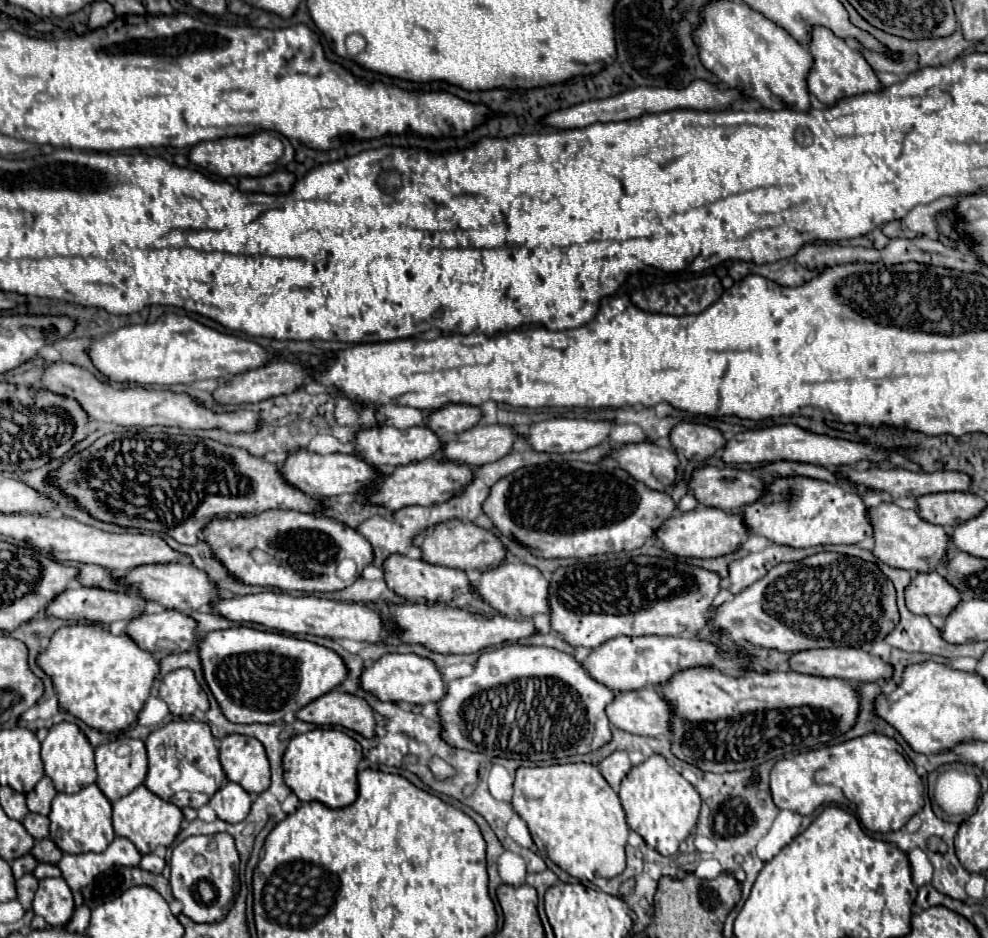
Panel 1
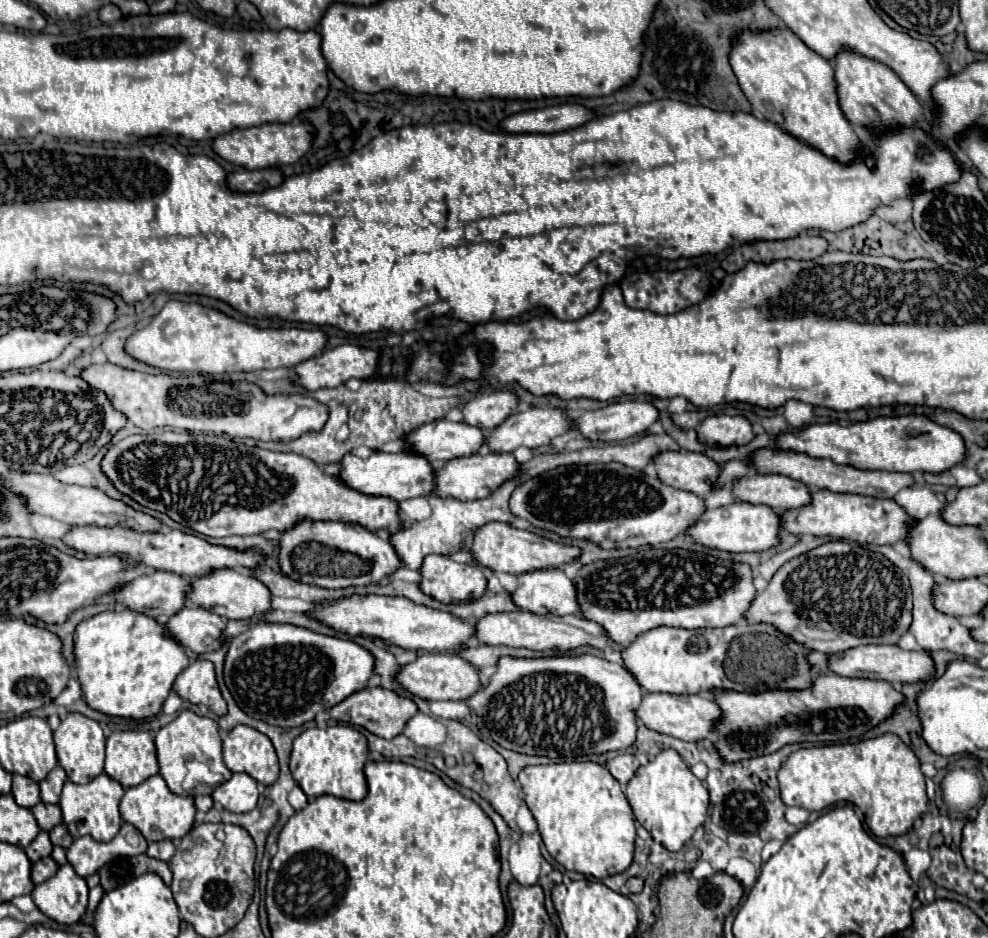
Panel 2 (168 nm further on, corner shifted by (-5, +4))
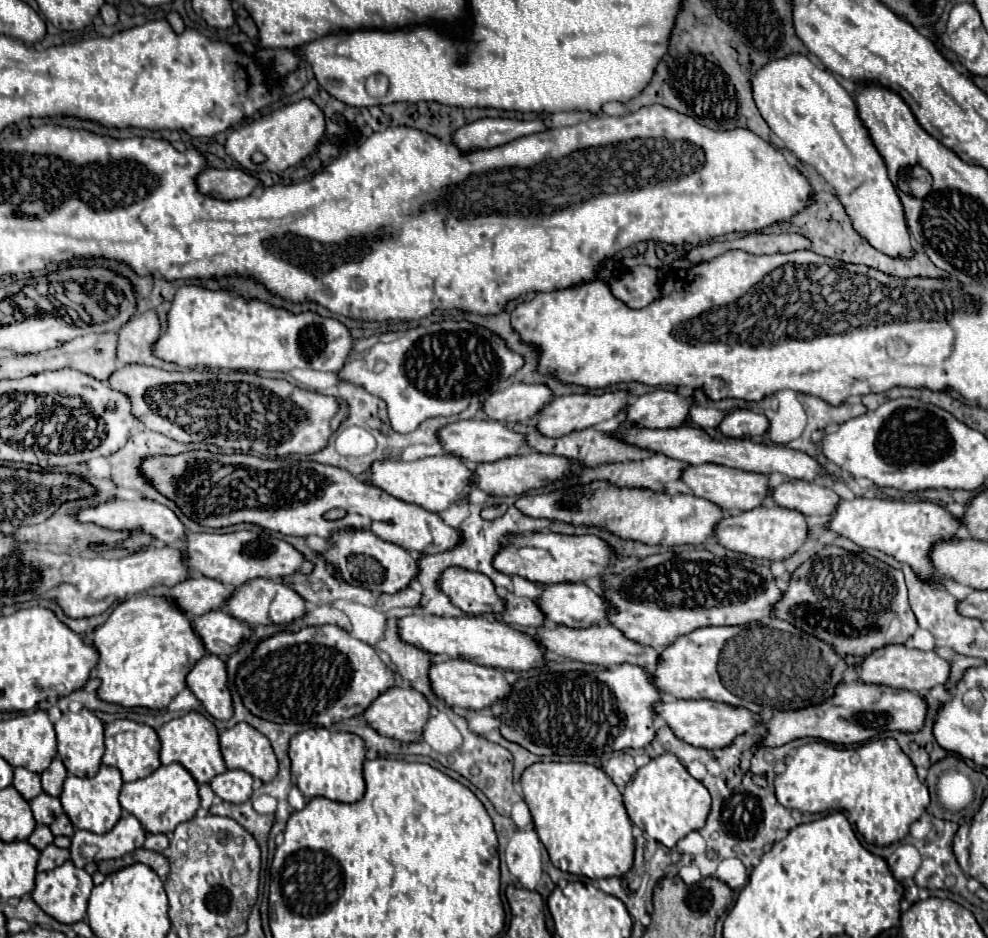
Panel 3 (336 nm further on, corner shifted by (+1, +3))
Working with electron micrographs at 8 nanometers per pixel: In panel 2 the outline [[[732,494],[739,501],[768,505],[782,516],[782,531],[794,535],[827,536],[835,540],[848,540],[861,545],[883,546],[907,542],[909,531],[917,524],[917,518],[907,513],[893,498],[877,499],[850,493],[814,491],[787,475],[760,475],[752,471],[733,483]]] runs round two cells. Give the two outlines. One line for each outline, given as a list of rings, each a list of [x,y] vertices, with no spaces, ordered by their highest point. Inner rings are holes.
[[[752,471],[733,483],[732,494],[739,501],[768,505],[776,513],[808,505],[812,501],[811,489],[787,475],[760,475]]]
[[[811,490],[812,501],[808,505],[781,514],[782,531],[794,535],[827,536],[835,540],[848,540],[861,545],[883,546],[907,542],[909,531],[917,524],[917,518],[907,513],[893,498],[877,499],[850,493]]]

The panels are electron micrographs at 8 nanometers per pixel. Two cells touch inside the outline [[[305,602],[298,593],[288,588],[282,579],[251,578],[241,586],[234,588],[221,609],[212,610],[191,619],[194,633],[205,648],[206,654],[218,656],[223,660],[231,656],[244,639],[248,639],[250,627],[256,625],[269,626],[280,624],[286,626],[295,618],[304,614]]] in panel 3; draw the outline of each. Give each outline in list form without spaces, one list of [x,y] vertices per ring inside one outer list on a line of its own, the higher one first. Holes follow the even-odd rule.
[[[251,578],[233,589],[221,609],[249,627],[261,624],[264,626],[269,626],[269,624],[286,626],[304,614],[305,602],[302,601],[302,597],[299,597],[298,593],[294,593],[294,590],[288,588],[282,579]]]
[[[222,609],[195,616],[191,619],[191,626],[202,641],[206,654],[223,660],[237,651],[240,643],[251,636],[249,625],[232,618]]]

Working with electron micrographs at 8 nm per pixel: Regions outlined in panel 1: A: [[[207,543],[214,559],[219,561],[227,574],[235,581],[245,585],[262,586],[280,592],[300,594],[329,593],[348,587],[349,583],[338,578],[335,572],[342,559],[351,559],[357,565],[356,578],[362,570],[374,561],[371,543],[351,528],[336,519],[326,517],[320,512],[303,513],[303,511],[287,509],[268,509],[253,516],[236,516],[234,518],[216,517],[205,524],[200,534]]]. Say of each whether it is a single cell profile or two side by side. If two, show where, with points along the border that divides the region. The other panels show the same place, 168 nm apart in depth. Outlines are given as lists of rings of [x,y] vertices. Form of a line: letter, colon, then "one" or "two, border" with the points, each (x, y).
A: one

